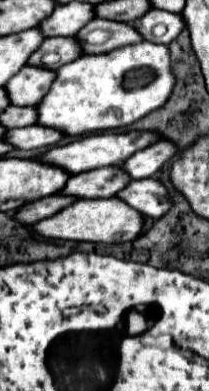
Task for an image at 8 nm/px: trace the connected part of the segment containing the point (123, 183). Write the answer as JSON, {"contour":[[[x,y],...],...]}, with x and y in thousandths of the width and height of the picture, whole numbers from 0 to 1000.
{"contour":[[[579,422],[483,427],[340,448],[321,473],[292,483],[301,499],[359,499],[388,509],[464,509],[464,504],[550,504],[579,483],[608,478],[617,448],[579,437]]]}

